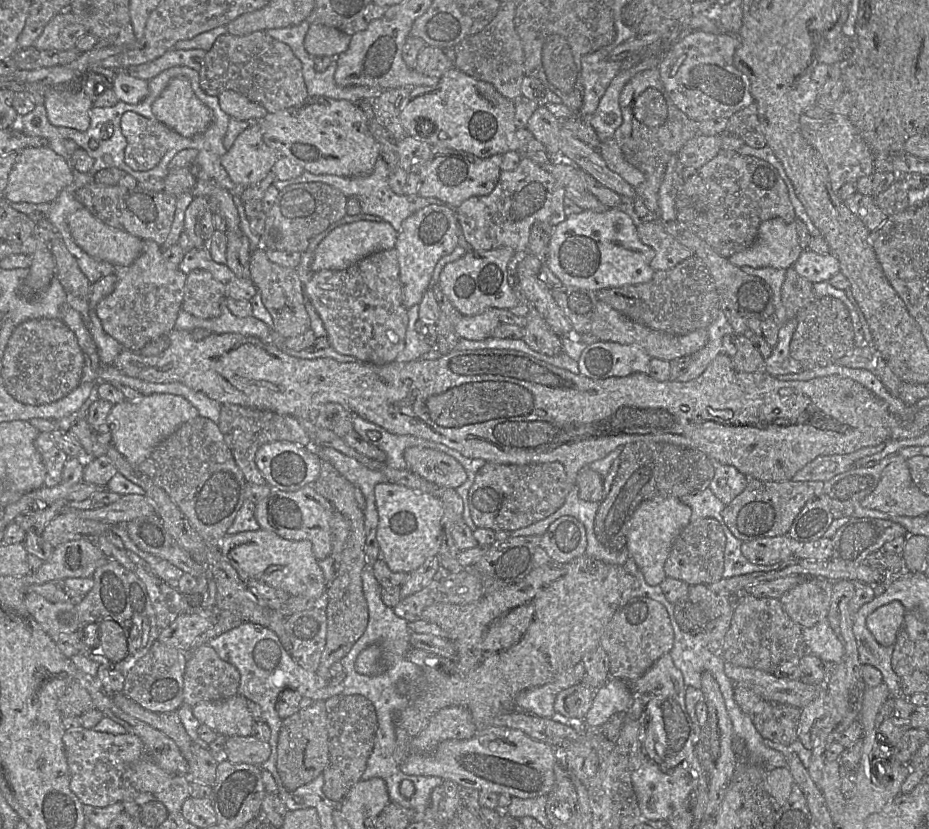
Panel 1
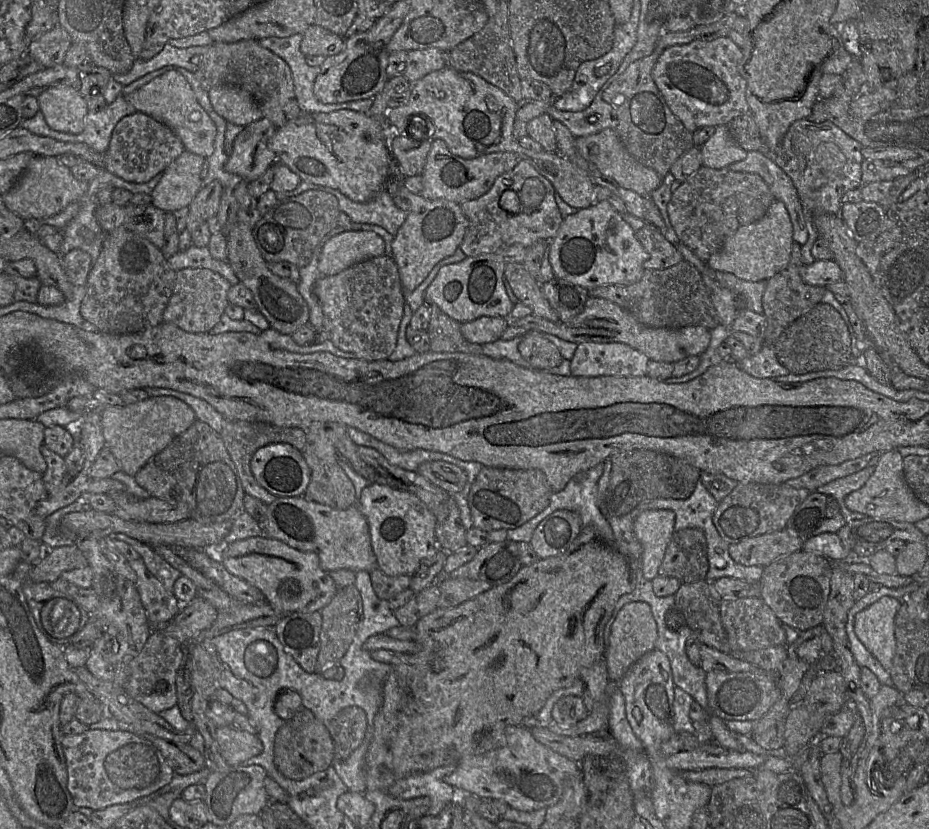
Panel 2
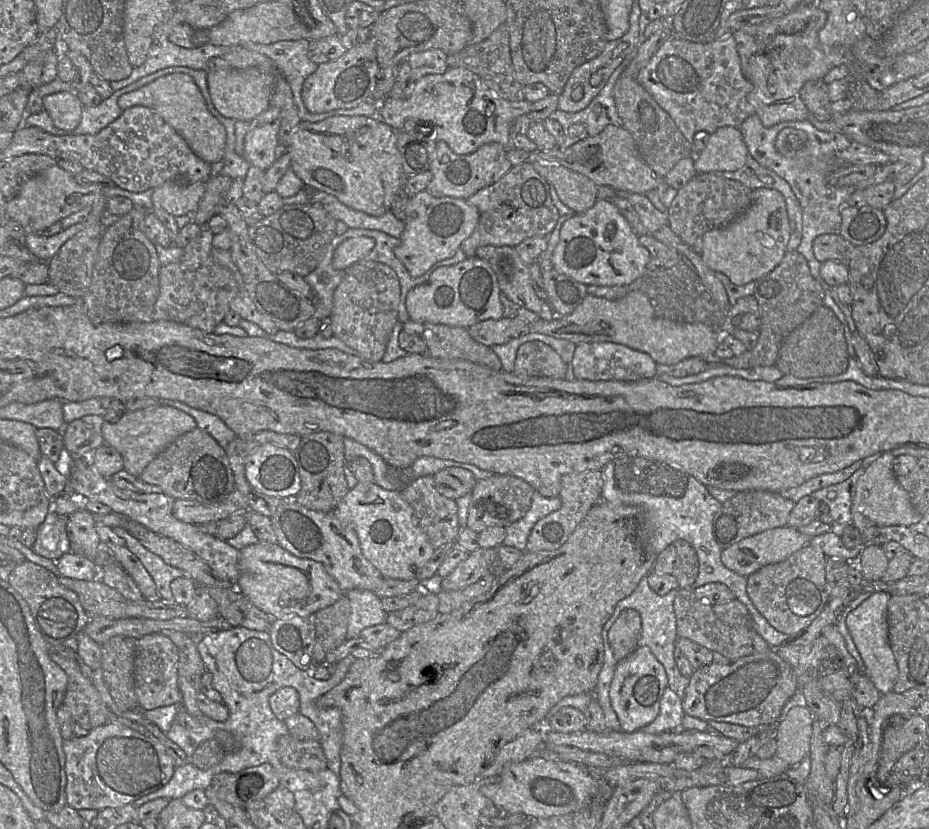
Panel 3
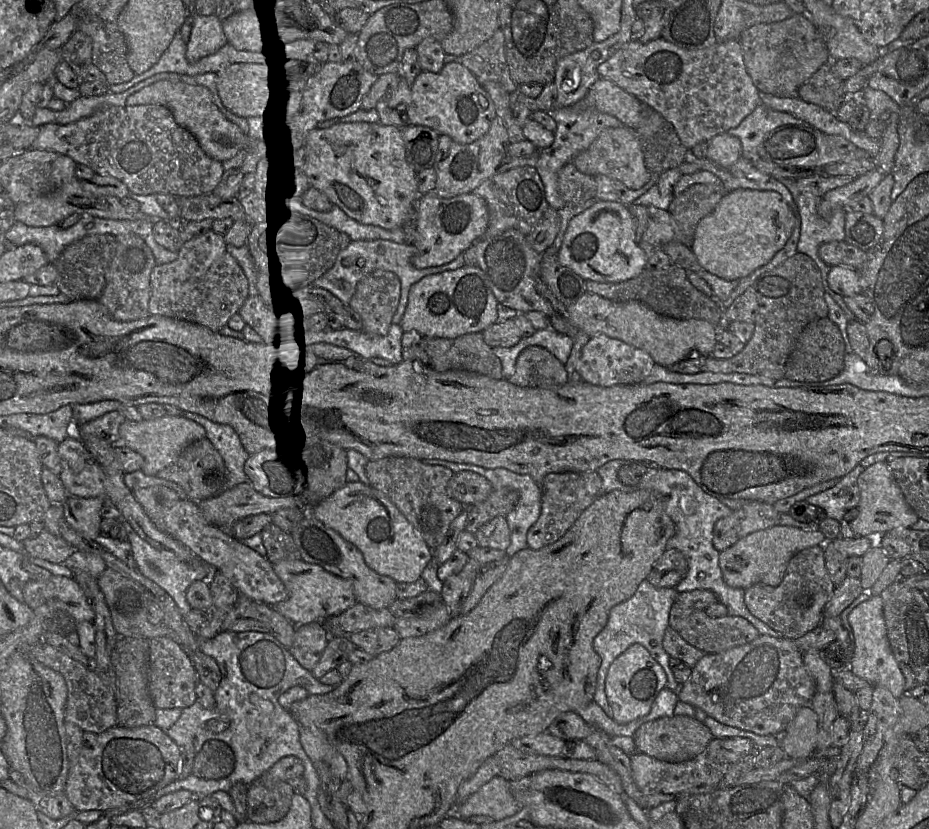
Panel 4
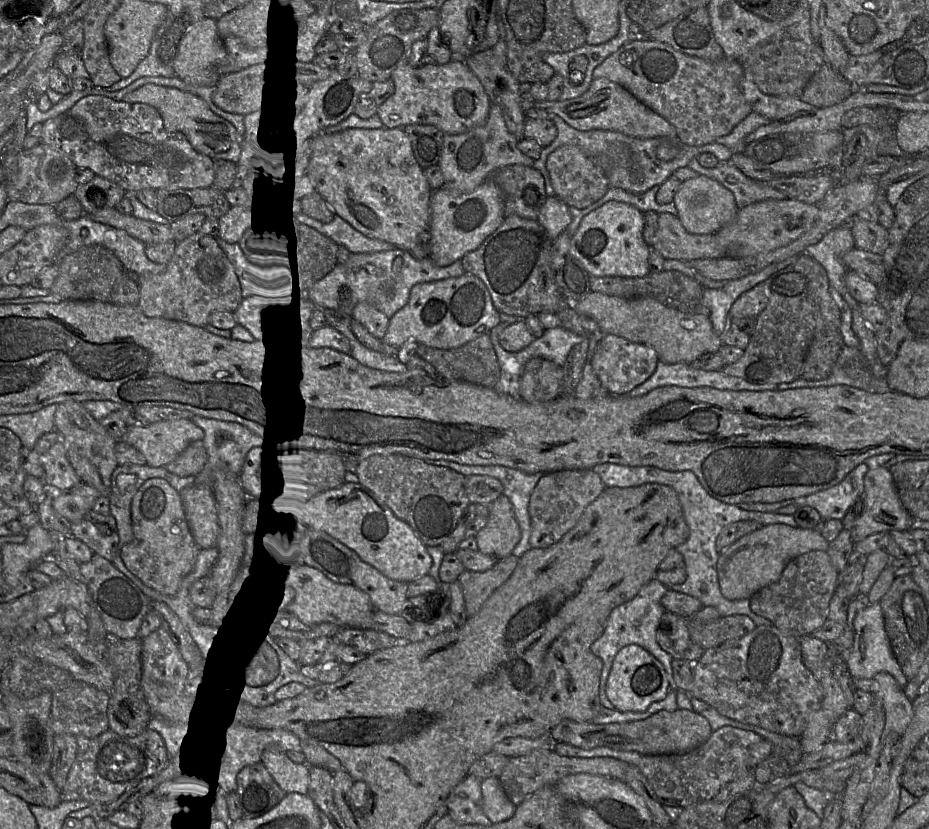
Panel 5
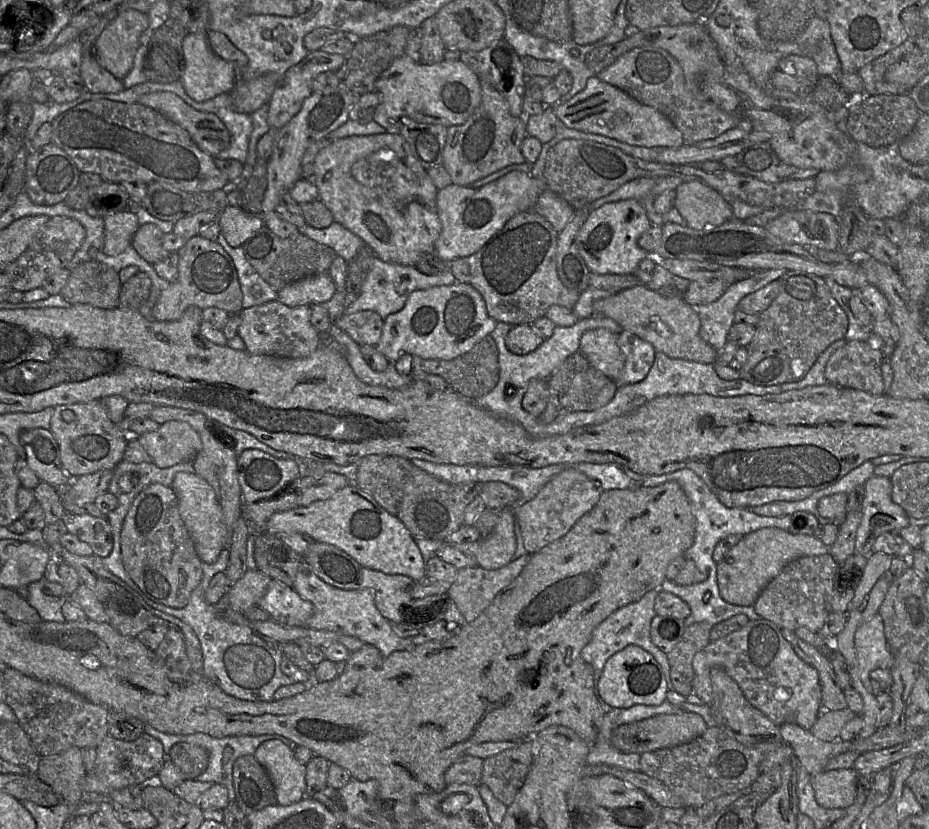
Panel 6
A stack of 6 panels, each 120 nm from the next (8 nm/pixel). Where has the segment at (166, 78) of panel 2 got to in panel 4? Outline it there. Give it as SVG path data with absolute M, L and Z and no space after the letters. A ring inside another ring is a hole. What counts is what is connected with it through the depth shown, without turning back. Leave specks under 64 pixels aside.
M161 80L131 94L124 106L155 104L167 108L178 126L188 131L196 140L202 152L209 158L224 161L234 157L239 151L257 152L258 143L243 134L239 127L227 120L211 99L209 90L185 83Z

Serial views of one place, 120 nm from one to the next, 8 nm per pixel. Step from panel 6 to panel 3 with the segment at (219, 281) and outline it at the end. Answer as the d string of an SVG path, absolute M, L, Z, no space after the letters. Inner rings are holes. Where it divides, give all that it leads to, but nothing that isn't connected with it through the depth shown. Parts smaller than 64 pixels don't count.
M204 227L184 248L179 262L161 266L160 293L154 307L155 321L174 321L212 333L230 310L230 303L239 292L232 273L217 264L211 255L214 234Z

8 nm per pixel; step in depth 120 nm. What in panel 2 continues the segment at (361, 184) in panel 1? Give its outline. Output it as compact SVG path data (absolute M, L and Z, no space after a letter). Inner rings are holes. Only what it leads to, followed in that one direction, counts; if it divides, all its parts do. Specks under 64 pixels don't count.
M302 181L296 189L279 193L277 197L278 200L283 200L311 189L333 194L338 199L340 211L348 215L351 222L380 226L392 236L396 236L407 217L407 212L396 206L394 199L389 195L386 188L380 190L367 202L358 203L350 200L336 189Z

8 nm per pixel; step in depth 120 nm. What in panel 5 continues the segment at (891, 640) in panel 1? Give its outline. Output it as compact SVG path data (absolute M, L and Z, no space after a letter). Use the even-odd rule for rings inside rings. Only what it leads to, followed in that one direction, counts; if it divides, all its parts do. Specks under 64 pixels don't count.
M881 603L869 604L857 613L853 621L854 642L847 653L846 665L854 679L871 679L879 672L891 674L901 688L905 688L908 680L902 672L894 654L885 630Z

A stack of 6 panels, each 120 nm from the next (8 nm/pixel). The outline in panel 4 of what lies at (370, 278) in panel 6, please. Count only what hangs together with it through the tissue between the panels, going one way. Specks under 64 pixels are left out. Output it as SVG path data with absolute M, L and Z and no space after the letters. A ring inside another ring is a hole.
M351 240L346 248L340 250L332 267L329 268L319 278L310 282L308 286L314 289L318 289L319 291L332 294L344 305L349 305L358 282L364 276L376 270L390 271L394 273L400 281L399 304L392 318L392 324L400 326L400 322L408 304L409 290L413 284L417 283L426 276L442 273L445 271L456 270L462 268L465 265L464 256L463 254L460 254L450 263L424 269L416 269L411 264L411 259L415 252L416 249L414 245L408 245L405 243L398 244L388 240Z

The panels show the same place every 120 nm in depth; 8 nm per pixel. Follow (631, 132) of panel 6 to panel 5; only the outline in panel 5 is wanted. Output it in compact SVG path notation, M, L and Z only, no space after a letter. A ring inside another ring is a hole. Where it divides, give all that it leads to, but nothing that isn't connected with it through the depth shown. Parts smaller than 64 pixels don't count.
M604 78L593 79L588 90L577 98L565 101L535 101L533 108L555 114L580 131L608 130L640 139L677 139L676 129L664 117L645 106L621 85Z

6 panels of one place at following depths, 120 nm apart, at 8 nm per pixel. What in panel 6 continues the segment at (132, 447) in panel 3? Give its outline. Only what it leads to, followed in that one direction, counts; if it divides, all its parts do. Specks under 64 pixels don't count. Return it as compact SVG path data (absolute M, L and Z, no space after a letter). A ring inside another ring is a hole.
M178 420L162 423L157 430L138 436L138 440L150 455L151 462L159 468L168 468L183 462L192 462L202 448L199 434L187 422Z

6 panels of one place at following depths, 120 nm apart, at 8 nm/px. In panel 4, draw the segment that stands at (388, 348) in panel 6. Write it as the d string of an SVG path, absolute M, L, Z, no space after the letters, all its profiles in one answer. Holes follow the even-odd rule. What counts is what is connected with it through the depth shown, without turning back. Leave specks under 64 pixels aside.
M464 265L462 268L433 274L413 284L409 290L400 327L403 332L415 330L422 337L454 339L464 334L482 332L497 320L498 301L491 291L484 273L476 267Z

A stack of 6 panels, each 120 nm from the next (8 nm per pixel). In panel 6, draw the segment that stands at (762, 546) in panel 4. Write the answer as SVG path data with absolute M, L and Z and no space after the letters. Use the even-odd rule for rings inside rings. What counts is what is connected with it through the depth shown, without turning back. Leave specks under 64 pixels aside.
M761 528L744 535L717 564L717 584L721 597L738 606L752 606L762 590L792 560L802 556L827 554L830 547L811 535L794 535L780 528Z

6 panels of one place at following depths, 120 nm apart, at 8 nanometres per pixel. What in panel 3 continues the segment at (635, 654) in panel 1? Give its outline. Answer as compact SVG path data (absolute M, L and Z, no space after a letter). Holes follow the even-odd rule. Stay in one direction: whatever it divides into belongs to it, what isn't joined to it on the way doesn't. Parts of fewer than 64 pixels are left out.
M626 609L619 615L608 632L608 641L615 659L619 662L637 647L641 635L641 616L634 609Z

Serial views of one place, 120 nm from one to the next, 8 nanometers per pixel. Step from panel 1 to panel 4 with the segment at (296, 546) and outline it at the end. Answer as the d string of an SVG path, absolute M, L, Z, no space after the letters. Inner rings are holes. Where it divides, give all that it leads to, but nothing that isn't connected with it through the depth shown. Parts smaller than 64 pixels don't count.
M302 559L282 560L273 563L272 568L287 590L287 598L272 607L293 625L308 624L338 615L357 602L350 581L324 570L317 564L307 563Z

